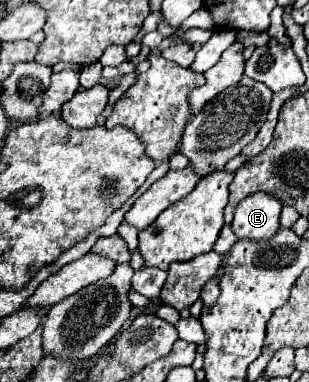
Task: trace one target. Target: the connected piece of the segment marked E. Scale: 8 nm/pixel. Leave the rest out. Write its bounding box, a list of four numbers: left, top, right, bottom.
[233,193,283,239]

